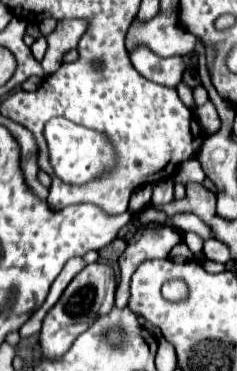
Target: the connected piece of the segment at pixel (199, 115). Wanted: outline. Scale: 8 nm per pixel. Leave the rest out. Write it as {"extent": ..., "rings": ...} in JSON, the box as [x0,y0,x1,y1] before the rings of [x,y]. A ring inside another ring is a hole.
{"extent":[196,102,220,134],"rings":[[[206,102],[204,106],[196,108],[196,120],[198,120],[200,128],[204,130],[204,134],[214,134],[216,130],[220,130],[220,118],[218,118],[216,106],[212,102]]]}

